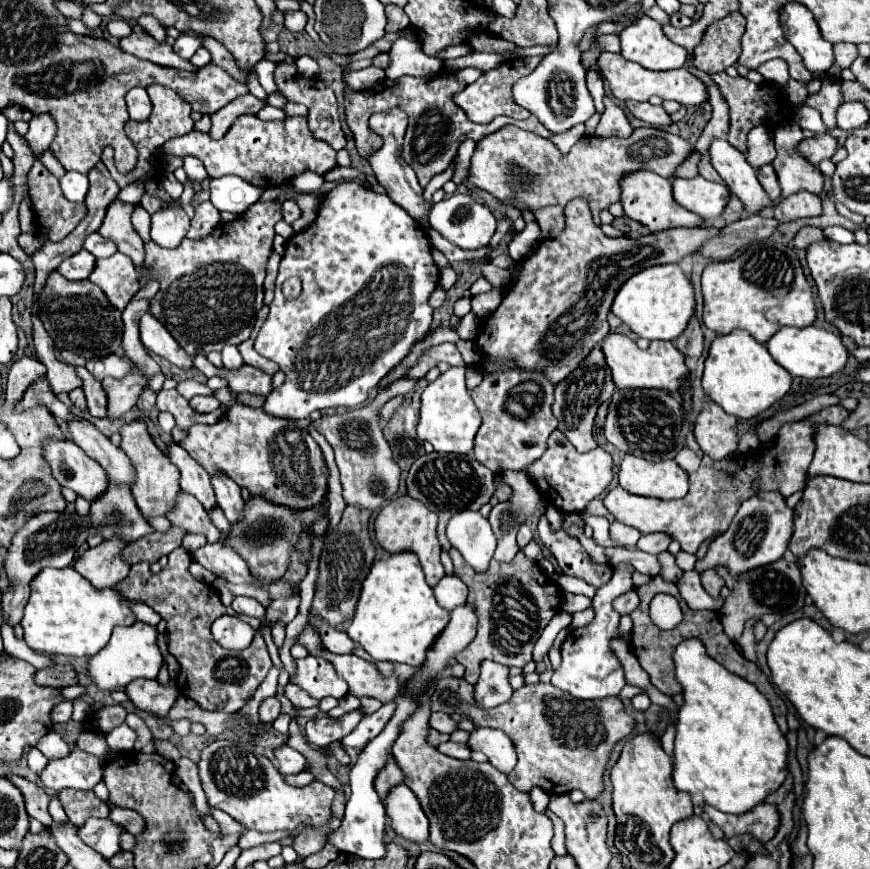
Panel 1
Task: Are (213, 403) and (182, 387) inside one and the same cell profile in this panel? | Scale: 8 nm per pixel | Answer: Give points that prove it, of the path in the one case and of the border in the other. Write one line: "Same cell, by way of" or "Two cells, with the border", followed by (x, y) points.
Two cells, with the border (189, 401), (190, 399), (192, 399), (192, 397), (195, 397), (196, 395), (203, 395), (204, 397), (209, 397), (210, 395), (213, 395)

